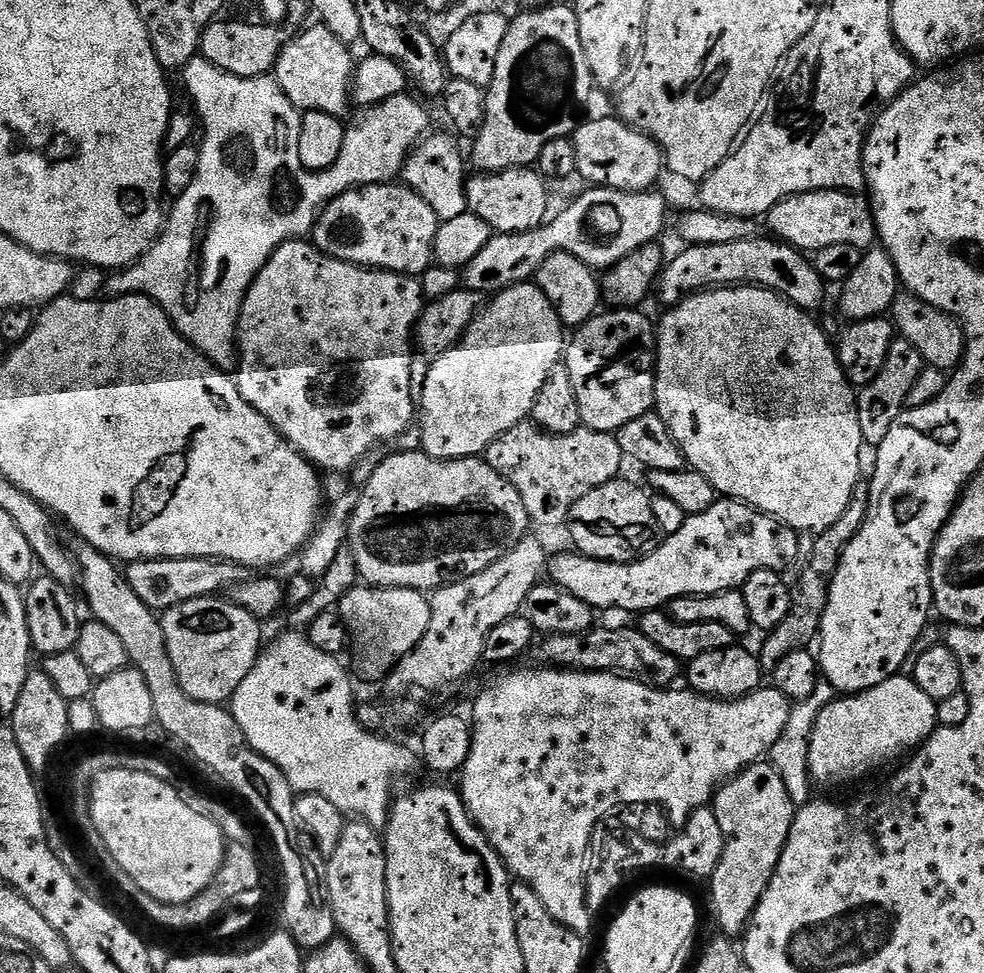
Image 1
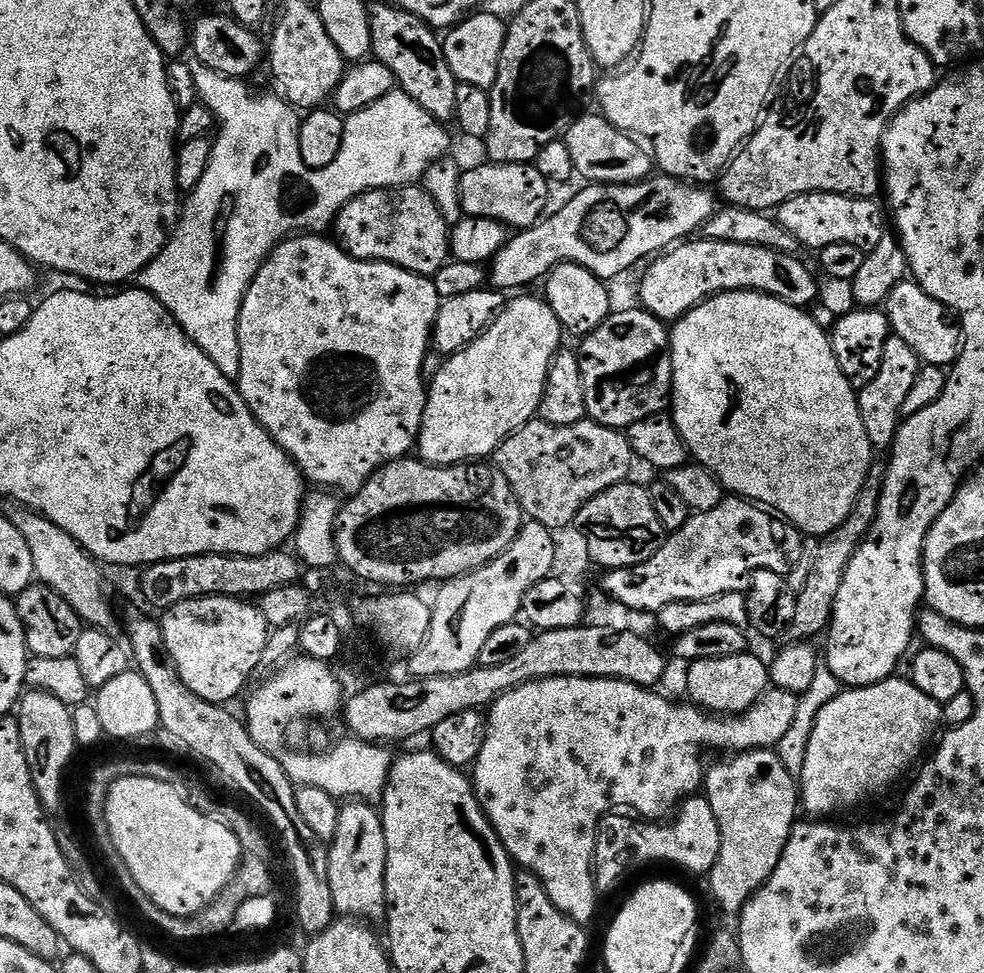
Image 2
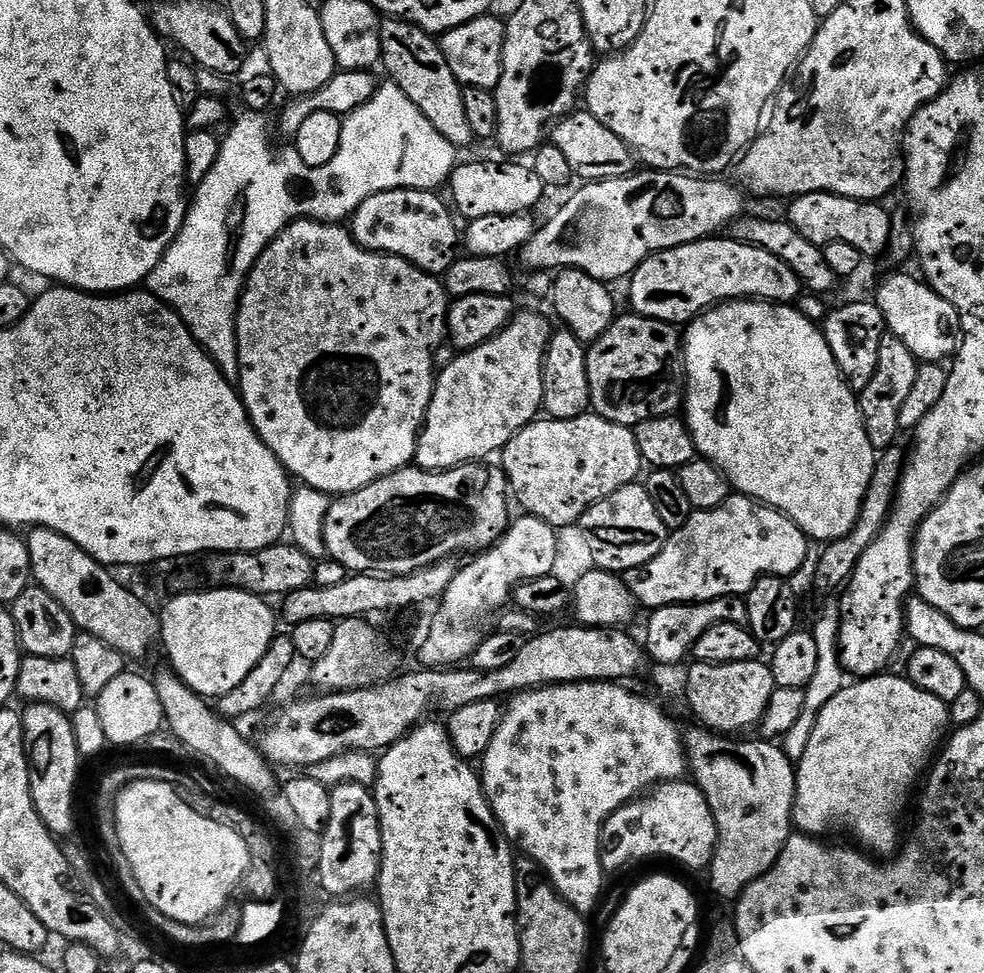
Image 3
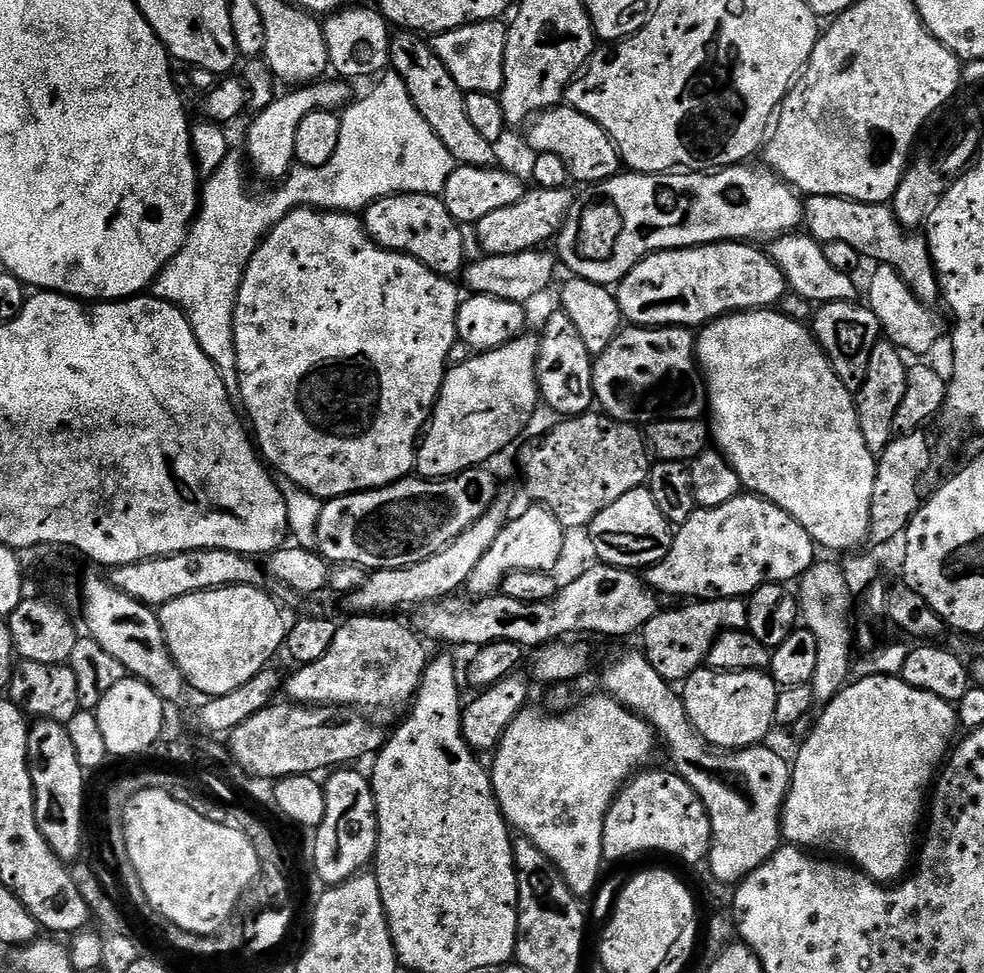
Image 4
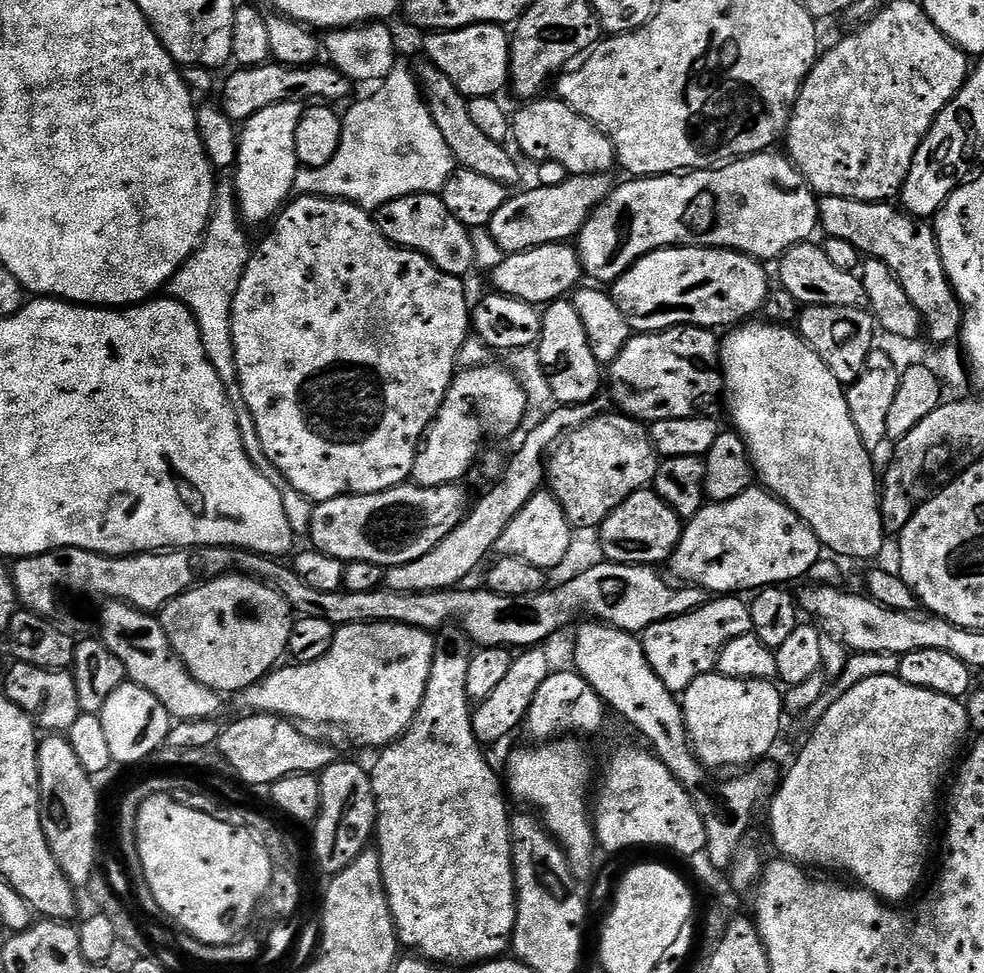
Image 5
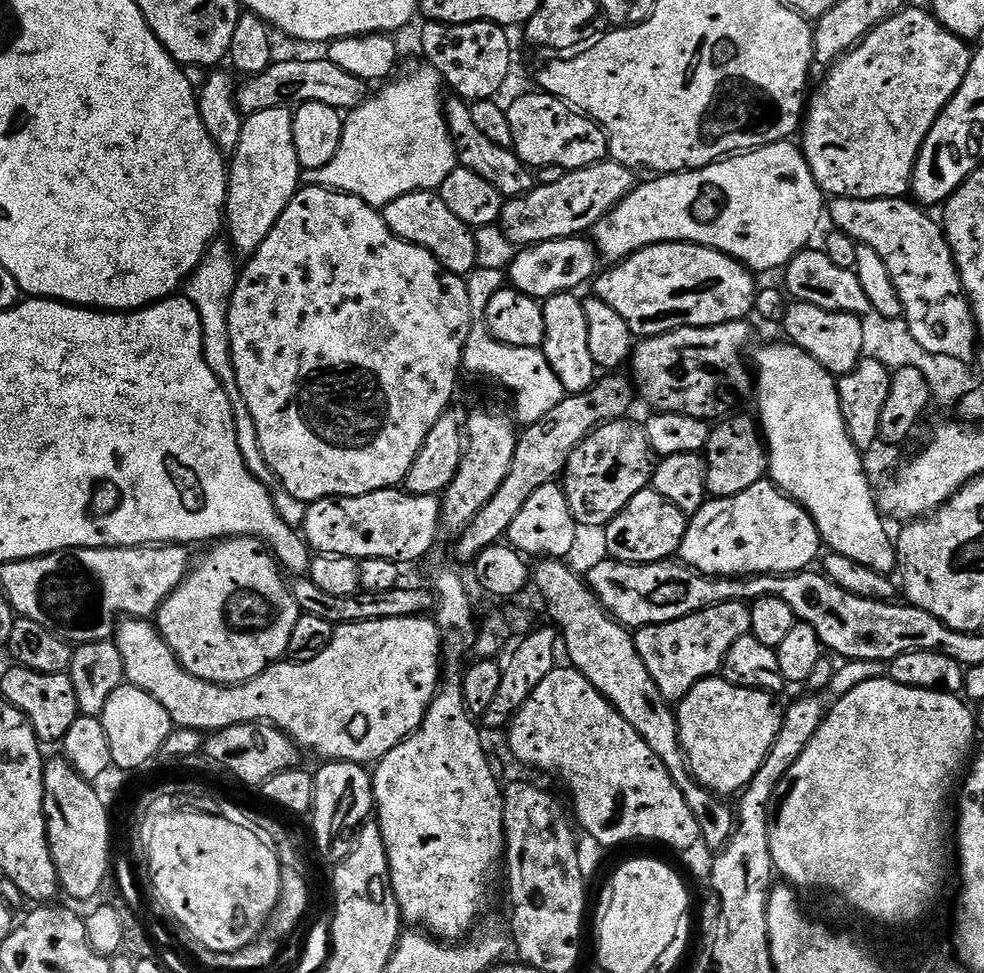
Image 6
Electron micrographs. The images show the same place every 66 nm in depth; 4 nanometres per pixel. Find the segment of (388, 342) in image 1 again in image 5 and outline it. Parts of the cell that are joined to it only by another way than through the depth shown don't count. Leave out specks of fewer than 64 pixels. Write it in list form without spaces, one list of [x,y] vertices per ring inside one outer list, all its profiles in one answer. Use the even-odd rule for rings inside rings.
[[[297,195],[280,209],[271,228],[272,233],[257,248],[255,245],[251,249],[232,307],[232,337],[238,382],[242,386],[242,398],[246,398],[246,406],[250,406],[254,426],[258,426],[262,450],[266,450],[266,458],[270,458],[270,462],[274,462],[274,466],[286,474],[286,482],[290,482],[294,490],[313,502],[397,488],[412,475],[416,453],[428,431],[428,425],[435,420],[448,387],[452,385],[452,378],[458,371],[458,350],[462,350],[470,335],[470,300],[468,304],[468,296],[464,293],[465,281],[459,276],[438,270],[438,266],[434,266],[434,262],[422,254],[390,243],[380,233],[373,213],[348,200]]]

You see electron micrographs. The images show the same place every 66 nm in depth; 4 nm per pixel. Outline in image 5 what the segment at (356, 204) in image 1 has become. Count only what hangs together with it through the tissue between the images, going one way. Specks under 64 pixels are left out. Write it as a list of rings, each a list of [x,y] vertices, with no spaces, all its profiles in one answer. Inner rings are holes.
[[[419,192],[413,196],[394,198],[383,204],[381,208],[375,209],[374,219],[376,225],[380,227],[380,233],[390,243],[398,245],[399,248],[409,248],[422,254],[430,262],[434,262],[434,266],[438,266],[438,270],[442,270],[446,274],[464,278],[476,264],[476,244],[472,241],[473,233],[465,224],[458,222],[458,218],[454,218],[454,214],[450,214],[450,210],[446,210],[443,195],[434,192]]]

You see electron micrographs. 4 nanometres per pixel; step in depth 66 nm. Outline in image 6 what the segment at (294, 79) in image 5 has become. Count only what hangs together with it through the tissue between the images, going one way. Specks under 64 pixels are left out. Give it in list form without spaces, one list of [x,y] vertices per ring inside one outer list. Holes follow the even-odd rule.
[[[327,58],[320,60],[280,60],[277,59],[262,74],[249,76],[239,81],[236,90],[236,105],[245,117],[258,114],[262,110],[291,108],[293,110],[306,102],[322,102],[322,106],[337,108],[342,114],[353,112],[362,106],[370,95],[369,81],[346,74],[342,66],[334,66]]]

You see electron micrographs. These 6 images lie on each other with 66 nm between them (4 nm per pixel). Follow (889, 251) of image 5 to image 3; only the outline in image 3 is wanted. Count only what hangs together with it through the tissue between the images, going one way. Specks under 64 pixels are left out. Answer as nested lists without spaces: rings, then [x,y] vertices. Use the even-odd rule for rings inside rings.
[[[811,192],[805,196],[795,197],[786,213],[789,224],[810,242],[818,245],[830,242],[846,242],[854,246],[866,258],[872,258],[885,251],[890,238],[892,216],[879,203],[871,200],[855,200],[845,196],[835,196],[829,192]]]

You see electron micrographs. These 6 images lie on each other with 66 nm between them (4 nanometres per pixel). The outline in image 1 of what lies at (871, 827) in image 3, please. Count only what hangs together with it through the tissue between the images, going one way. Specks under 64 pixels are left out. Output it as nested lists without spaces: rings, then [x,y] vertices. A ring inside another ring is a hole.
[[[904,674],[892,676],[865,692],[841,695],[820,711],[814,726],[810,746],[810,774],[813,781],[817,785],[852,784],[870,775],[875,768],[911,753],[936,731],[936,705],[937,701],[932,700],[930,694],[924,693],[915,680]]]

